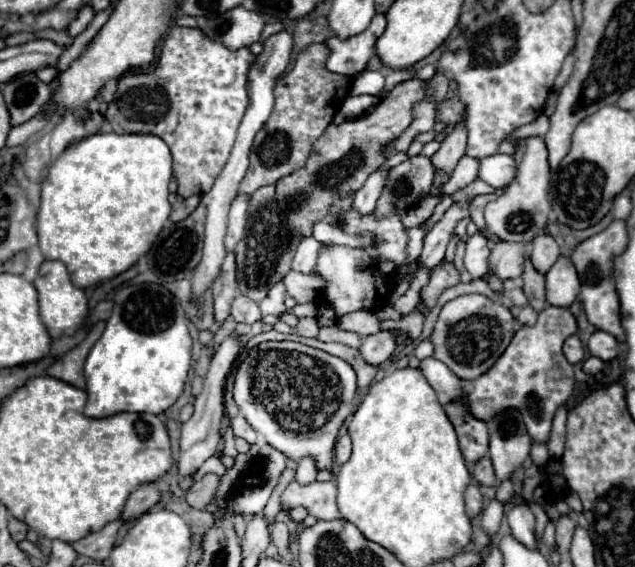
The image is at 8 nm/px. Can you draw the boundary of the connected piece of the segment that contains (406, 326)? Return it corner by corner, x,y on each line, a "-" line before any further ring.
413,311
400,320
385,320
381,322
381,329
398,329
402,332
406,332
409,338
417,340
423,329
424,313
419,311

